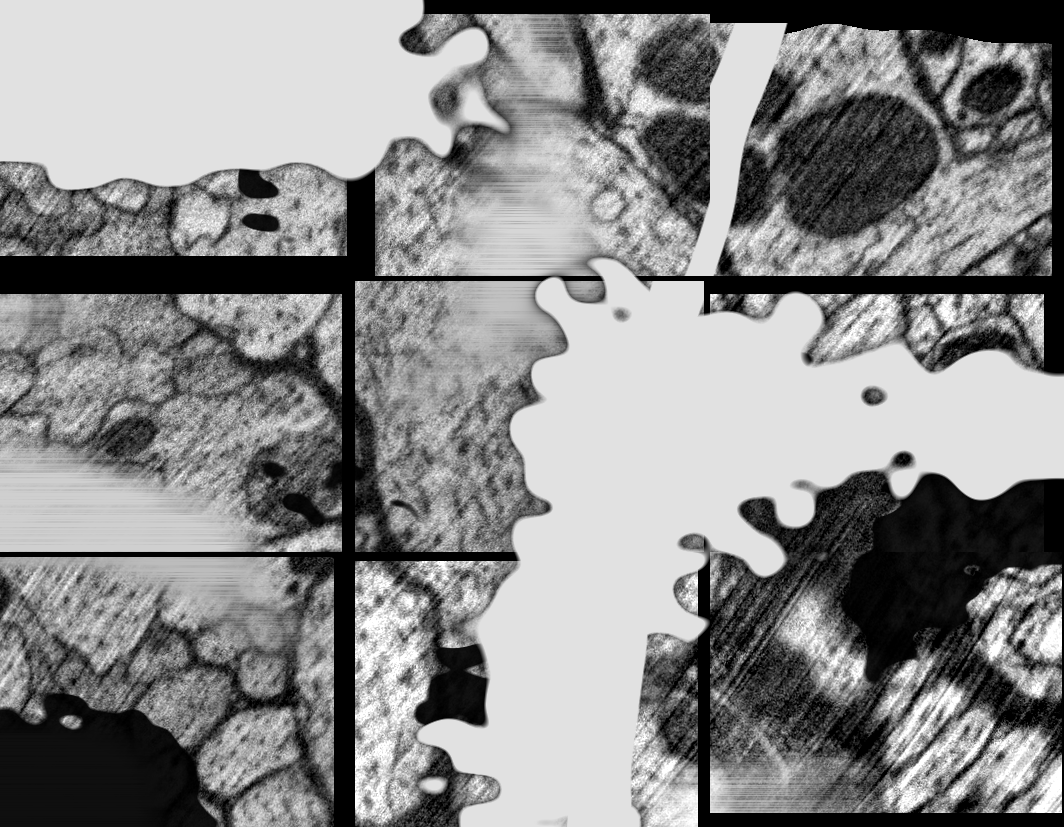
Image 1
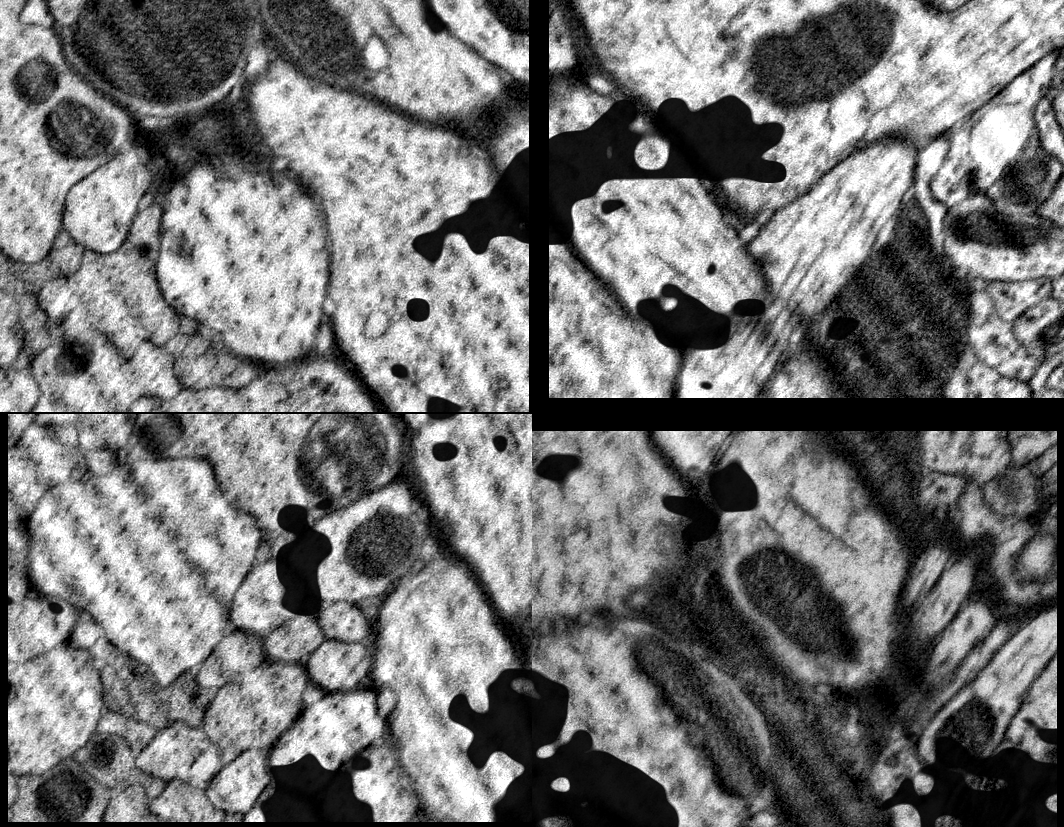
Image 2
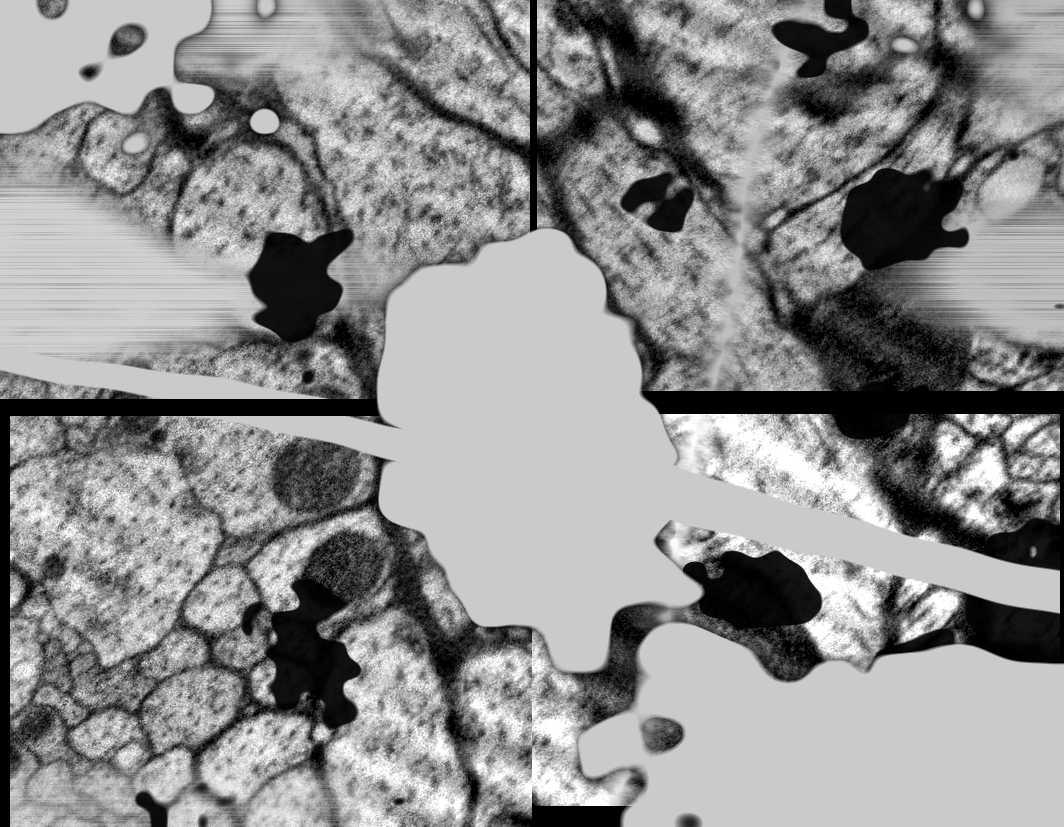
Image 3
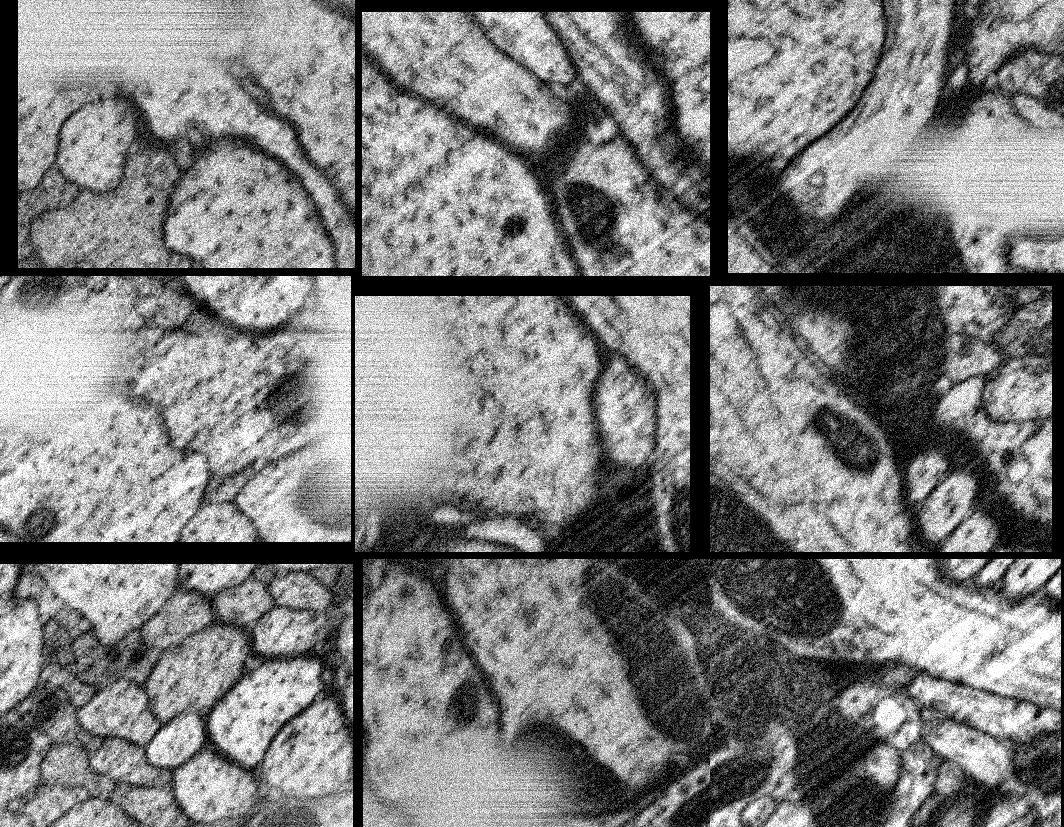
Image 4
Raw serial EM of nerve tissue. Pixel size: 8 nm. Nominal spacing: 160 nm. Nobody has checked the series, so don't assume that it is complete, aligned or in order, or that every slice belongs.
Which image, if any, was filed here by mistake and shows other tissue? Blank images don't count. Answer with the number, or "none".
none

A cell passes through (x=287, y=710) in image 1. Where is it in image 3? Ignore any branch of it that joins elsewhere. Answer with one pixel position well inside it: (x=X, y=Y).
(x=233, y=768)

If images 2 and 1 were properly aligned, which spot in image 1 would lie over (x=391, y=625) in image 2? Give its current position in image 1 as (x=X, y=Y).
(x=314, y=643)

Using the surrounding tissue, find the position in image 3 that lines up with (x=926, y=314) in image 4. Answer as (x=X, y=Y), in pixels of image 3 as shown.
(x=967, y=364)

